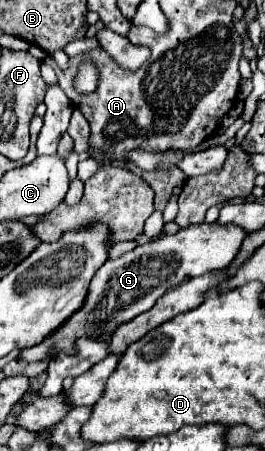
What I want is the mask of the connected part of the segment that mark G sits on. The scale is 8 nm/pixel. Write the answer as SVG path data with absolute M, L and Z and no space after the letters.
M189 225L185 229L179 229L175 235L165 235L161 239L145 243L143 247L135 247L119 259L107 259L103 267L95 273L81 309L77 309L59 329L47 335L41 343L21 349L19 359L25 363L37 363L43 359L51 361L59 353L77 353L77 339L81 337L91 337L95 341L101 335L111 335L119 325L149 311L165 291L179 285L183 279L225 269L237 255L237 249L241 247L245 235L247 233L237 225Z

